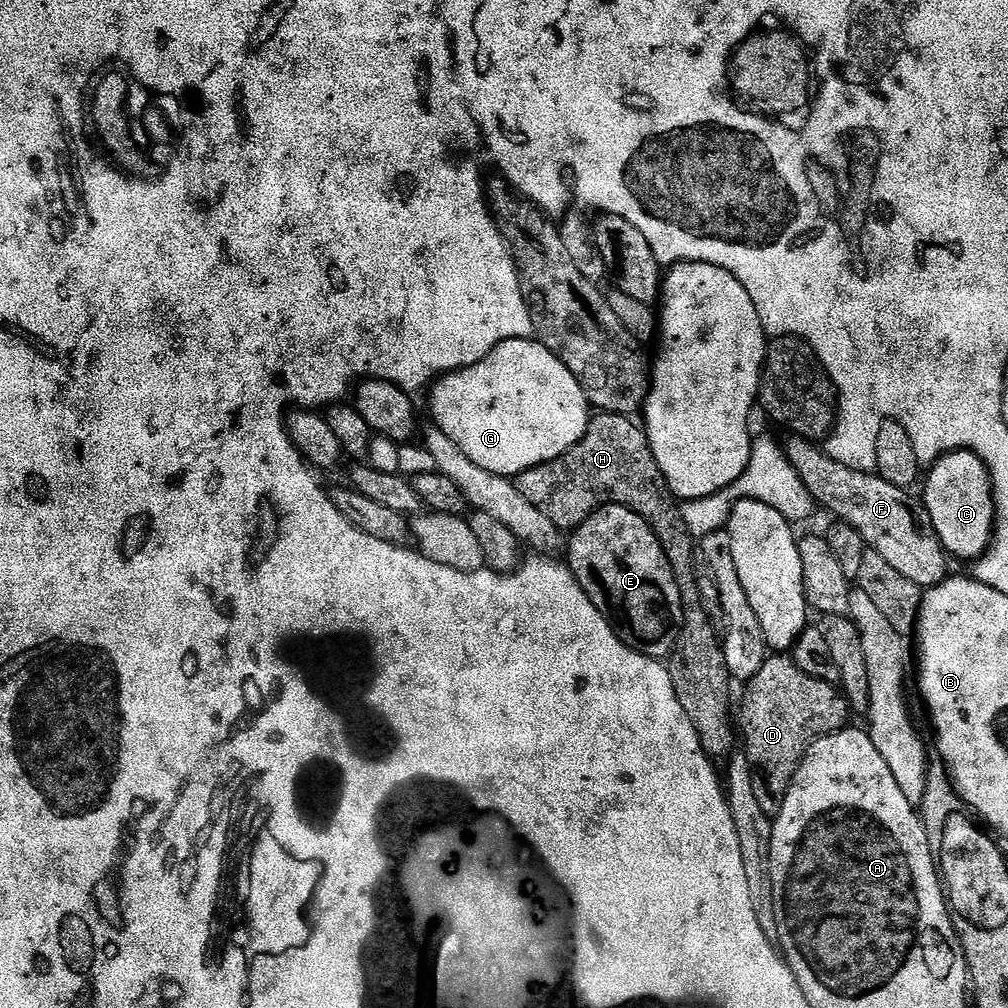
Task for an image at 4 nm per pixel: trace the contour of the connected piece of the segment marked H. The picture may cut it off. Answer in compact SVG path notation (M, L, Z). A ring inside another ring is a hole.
M601 411L589 419L586 434L566 454L521 472L514 483L522 498L538 506L539 512L546 514L546 518L550 518L550 522L561 530L575 530L590 513L606 504L622 504L648 523L674 570L684 603L680 633L666 660L668 673L674 682L674 694L678 694L678 702L682 702L686 718L694 722L694 730L704 753L710 758L727 757L733 751L734 700L732 704L728 697L730 677L724 645L717 625L716 628L712 625L699 594L692 592L696 588L698 548L694 537L686 530L680 504L673 496L662 470L658 470L658 462L650 450L648 433L631 416Z

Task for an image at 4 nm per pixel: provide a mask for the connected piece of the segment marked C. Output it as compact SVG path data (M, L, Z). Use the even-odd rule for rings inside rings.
M963 450L958 452L947 452L946 455L941 456L935 464L927 469L928 477L923 477L924 482L924 496L922 496L922 503L930 516L930 522L933 523L933 528L936 531L937 538L940 540L941 546L947 552L949 557L957 556L960 560L969 560L975 562L983 556L988 545L992 542L992 533L996 527L996 503L994 502L994 494L992 493L992 475L988 473L988 467L982 462L982 458L978 458L978 454L973 452L965 452Z

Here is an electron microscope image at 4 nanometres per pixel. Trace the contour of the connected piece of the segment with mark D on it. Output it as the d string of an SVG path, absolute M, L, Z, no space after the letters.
M788 654L769 655L762 670L758 670L758 674L754 674L754 678L747 681L745 688L748 689L744 692L744 701L741 704L739 701L738 704L738 728L739 731L740 728L744 731L742 752L752 767L754 795L757 796L764 813L774 818L782 810L782 802L790 790L794 774L809 746L815 740L829 736L832 732L841 731L849 723L850 709L843 691L837 685L822 682L818 678L810 678L810 674L798 670L798 666Z

